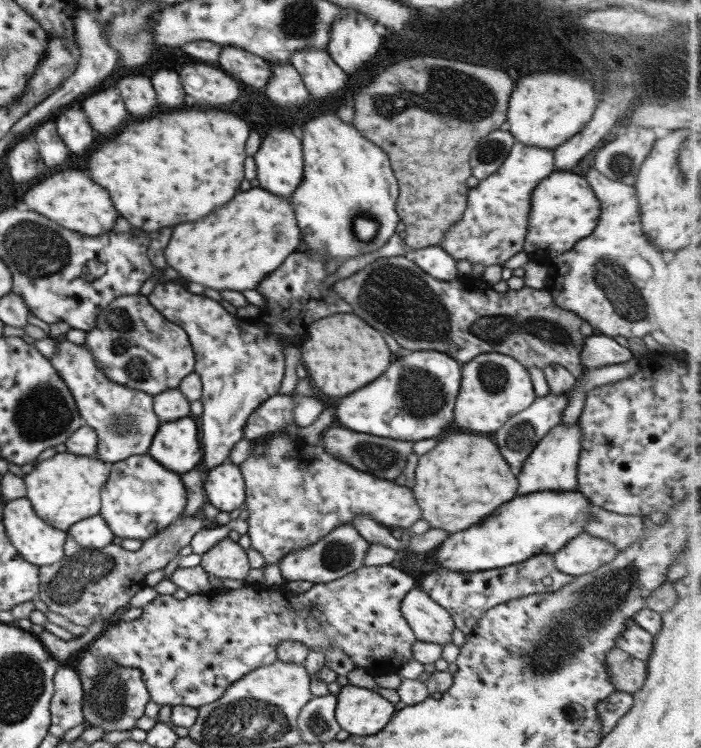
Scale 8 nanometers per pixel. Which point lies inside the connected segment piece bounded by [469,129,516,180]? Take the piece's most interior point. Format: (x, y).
(487, 156)

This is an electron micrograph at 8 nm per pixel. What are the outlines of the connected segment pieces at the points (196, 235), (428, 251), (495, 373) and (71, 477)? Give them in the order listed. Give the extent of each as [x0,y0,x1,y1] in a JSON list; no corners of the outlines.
[[163,188,299,292],[410,245,458,281],[453,352,536,432],[23,451,109,531]]

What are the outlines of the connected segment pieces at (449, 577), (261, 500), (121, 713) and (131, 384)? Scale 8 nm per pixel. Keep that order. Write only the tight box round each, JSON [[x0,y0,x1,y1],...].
[[421,553,574,634],[238,431,421,565],[73,652,150,732],[84,293,194,396]]

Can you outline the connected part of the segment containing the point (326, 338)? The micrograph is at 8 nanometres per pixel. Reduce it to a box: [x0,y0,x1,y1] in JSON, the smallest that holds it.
[301,314,391,396]

